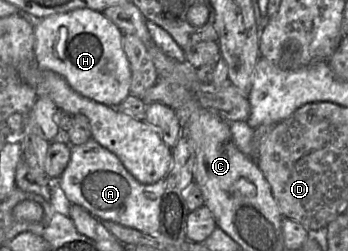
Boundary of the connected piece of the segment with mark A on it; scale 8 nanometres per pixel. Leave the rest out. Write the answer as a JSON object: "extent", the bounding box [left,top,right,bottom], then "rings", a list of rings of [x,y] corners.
{"extent":[58,137,166,234],"rings":[[[92,137],[84,144],[71,146],[70,161],[58,178],[58,185],[70,204],[81,206],[100,221],[115,222],[145,234],[158,232],[166,179],[154,184],[139,182],[114,153],[101,146]]]}

